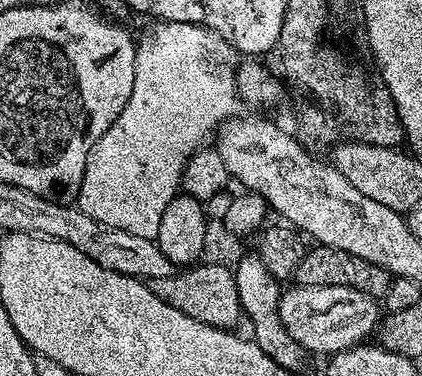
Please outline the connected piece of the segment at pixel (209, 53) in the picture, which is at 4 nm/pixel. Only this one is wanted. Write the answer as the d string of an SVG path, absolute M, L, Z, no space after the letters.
M157 21L152 25L154 27L137 43L131 97L127 97L127 105L123 105L119 117L115 117L111 129L99 137L95 144L97 151L92 148L87 157L85 167L93 167L93 171L83 173L83 183L89 183L89 187L85 187L85 208L81 211L111 229L123 229L123 233L156 240L163 209L171 205L181 190L203 203L230 182L227 167L216 148L193 153L212 140L222 122L238 114L241 98L232 67L236 64L237 52L225 38L206 27L196 27L194 23Z

